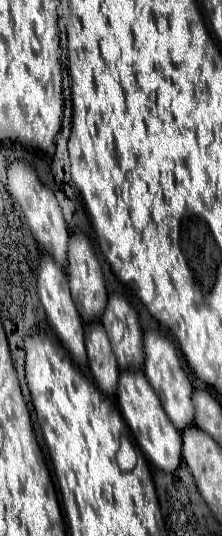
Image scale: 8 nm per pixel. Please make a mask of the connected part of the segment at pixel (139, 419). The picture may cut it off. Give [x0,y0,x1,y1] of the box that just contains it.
[117,370,181,472]

